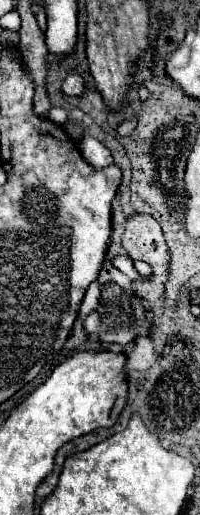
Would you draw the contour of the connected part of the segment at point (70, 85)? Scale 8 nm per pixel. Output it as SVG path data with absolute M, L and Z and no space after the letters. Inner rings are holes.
M70 71L70 75L62 81L60 89L62 89L64 95L78 97L84 91L84 81L82 81L82 77L76 71Z

